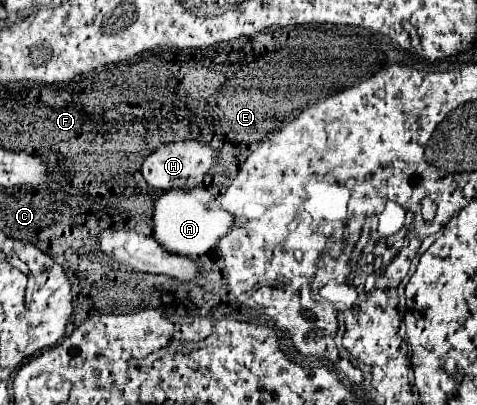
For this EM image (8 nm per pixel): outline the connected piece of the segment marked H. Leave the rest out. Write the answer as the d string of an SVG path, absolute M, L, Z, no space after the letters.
M182 140L182 142L164 142L160 148L156 148L142 164L142 176L144 180L162 190L170 188L190 188L204 180L208 170L218 164L218 152L204 140Z

